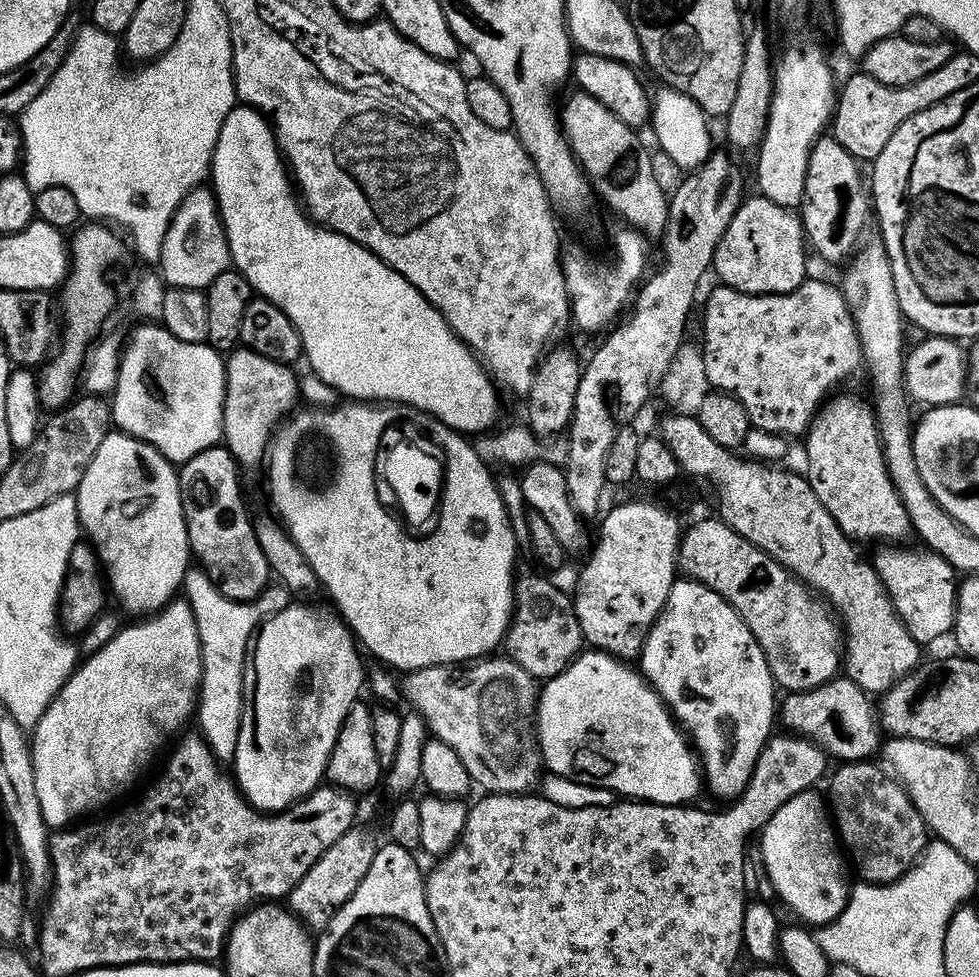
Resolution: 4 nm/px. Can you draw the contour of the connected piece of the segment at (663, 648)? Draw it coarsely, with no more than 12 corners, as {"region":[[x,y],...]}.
{"region":[[677,578],[638,668],[720,800],[746,790],[778,685],[717,592]]}

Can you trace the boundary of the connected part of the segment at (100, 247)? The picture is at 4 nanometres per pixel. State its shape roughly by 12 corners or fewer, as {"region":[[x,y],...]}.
{"region":[[71,233],[58,292],[62,335],[38,372],[45,409],[77,395],[90,349],[116,308],[108,271],[121,233]]}

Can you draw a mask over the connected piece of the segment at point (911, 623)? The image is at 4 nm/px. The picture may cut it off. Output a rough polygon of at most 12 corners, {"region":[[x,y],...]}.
{"region":[[923,546],[870,563],[916,643],[953,631],[958,573]]}

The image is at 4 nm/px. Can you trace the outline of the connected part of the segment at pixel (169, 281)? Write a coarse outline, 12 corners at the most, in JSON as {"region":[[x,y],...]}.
{"region":[[211,187],[178,206],[162,242],[165,285],[201,290],[229,271]]}

